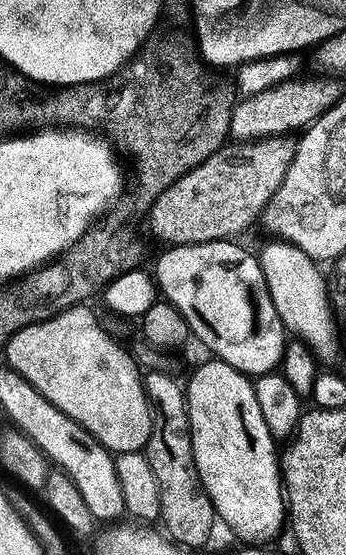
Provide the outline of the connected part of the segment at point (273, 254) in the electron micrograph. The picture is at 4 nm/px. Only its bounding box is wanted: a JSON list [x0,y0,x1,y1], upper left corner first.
[259,241,330,335]

